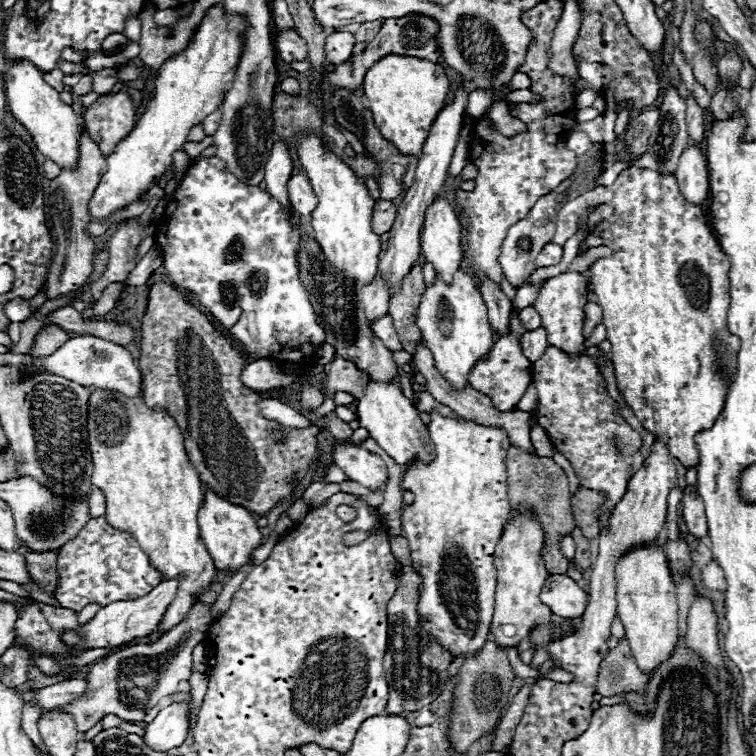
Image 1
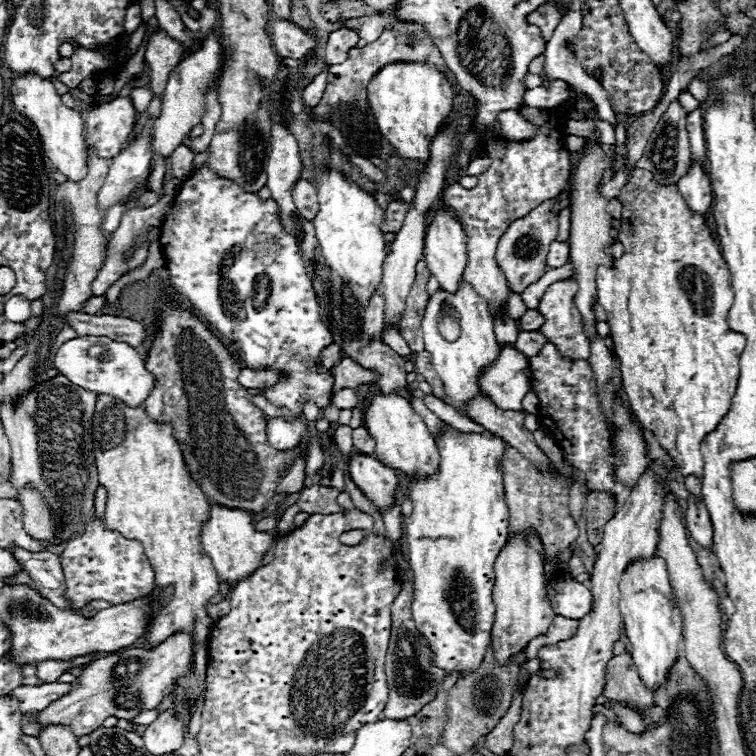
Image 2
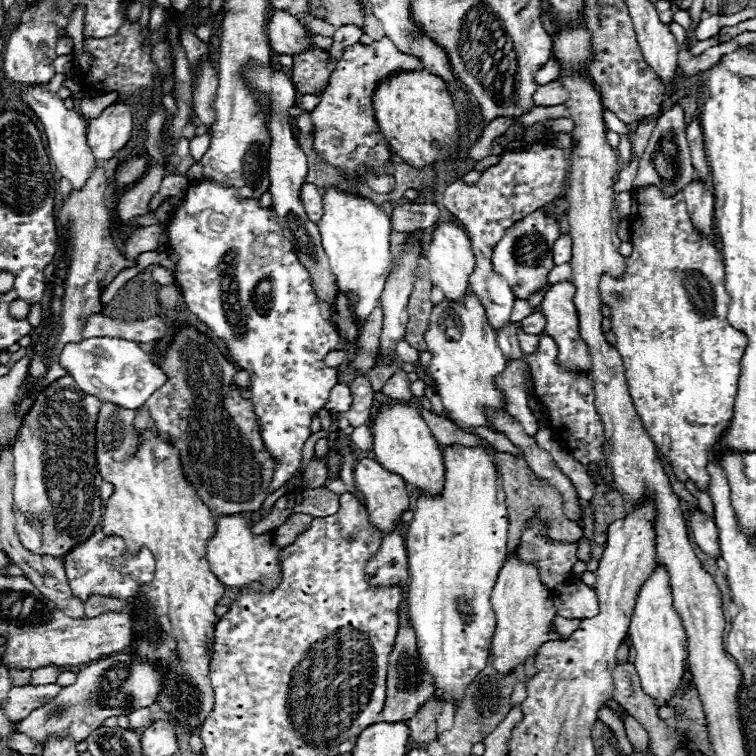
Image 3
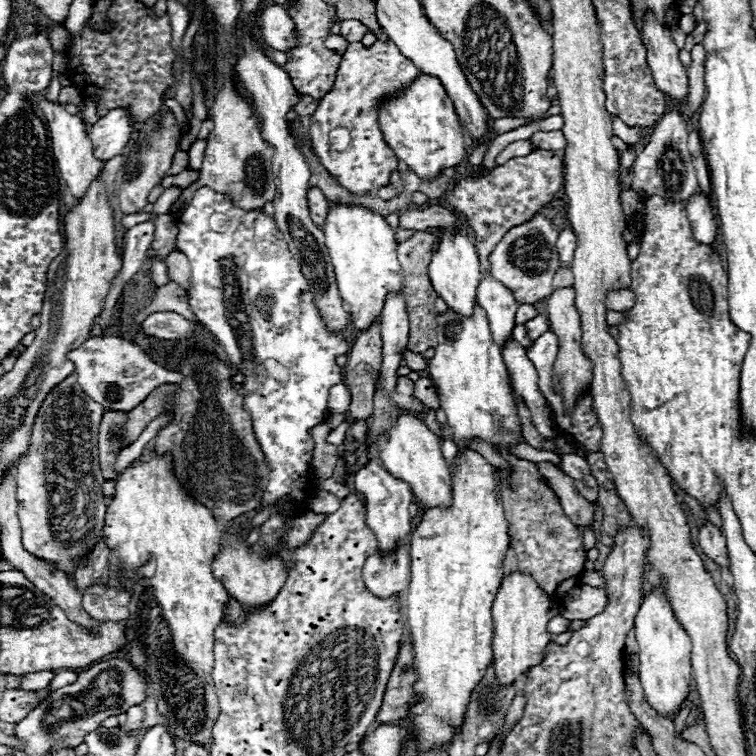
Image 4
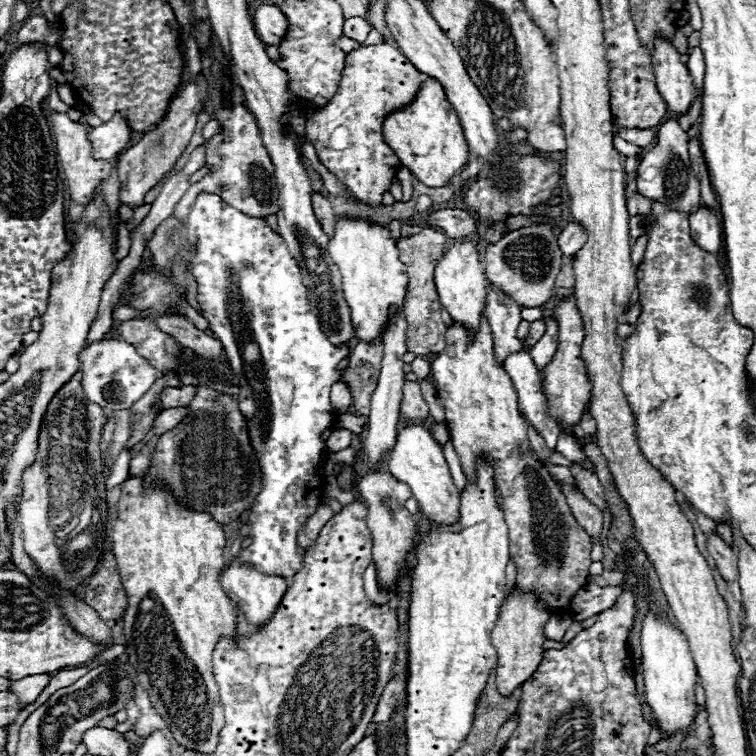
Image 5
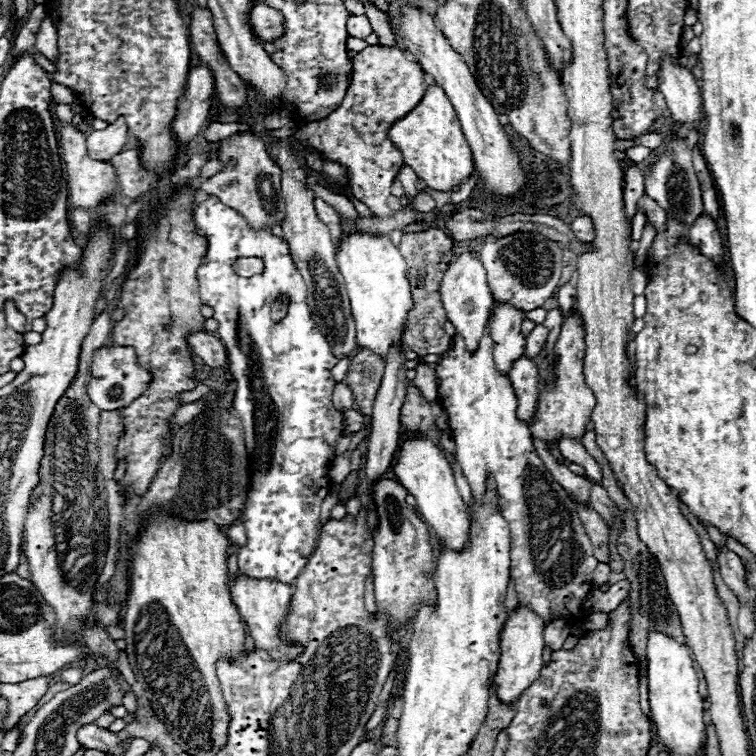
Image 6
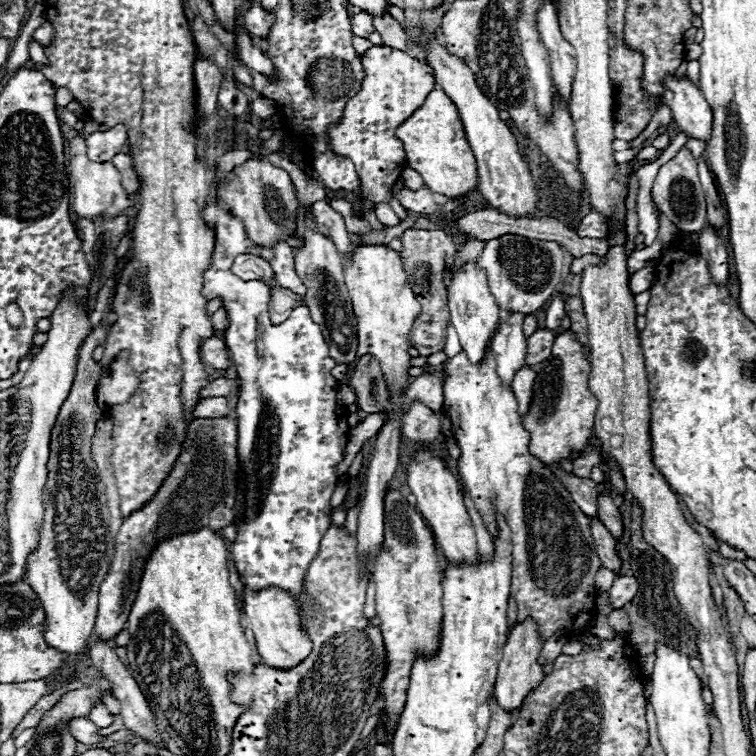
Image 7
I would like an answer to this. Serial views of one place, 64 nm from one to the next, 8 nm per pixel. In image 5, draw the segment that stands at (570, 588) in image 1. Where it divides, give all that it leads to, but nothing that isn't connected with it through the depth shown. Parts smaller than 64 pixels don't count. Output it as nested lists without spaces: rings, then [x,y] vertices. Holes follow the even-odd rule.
[[[588,584],[584,590],[580,590],[574,596],[572,608],[570,608],[570,616],[572,620],[586,620],[594,614],[600,614],[608,608],[612,608],[612,604],[616,604],[618,596],[622,594],[622,586],[606,586],[600,588],[596,584]]]

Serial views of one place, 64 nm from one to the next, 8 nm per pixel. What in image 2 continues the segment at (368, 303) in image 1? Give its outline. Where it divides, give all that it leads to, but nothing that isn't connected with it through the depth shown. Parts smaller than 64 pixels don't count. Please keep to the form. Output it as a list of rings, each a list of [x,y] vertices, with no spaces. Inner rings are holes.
[[[374,292],[368,308],[364,310],[364,332],[370,340],[382,336],[384,328],[384,298],[380,292]]]

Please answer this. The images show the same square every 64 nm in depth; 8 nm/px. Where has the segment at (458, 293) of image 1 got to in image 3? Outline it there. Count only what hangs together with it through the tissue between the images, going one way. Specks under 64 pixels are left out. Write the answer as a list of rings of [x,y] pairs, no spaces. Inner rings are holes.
[[[468,294],[464,298],[464,304],[442,302],[440,306],[434,306],[432,316],[430,316],[430,330],[426,332],[426,344],[428,344],[428,350],[432,352],[432,360],[428,364],[428,374],[432,376],[432,380],[436,384],[436,392],[442,398],[448,418],[460,430],[478,428],[478,426],[486,426],[486,428],[494,430],[492,424],[488,422],[484,410],[492,408],[496,412],[500,412],[500,410],[506,412],[504,394],[494,384],[496,376],[502,374],[502,370],[506,368],[506,360],[498,348],[496,332],[490,328],[486,310],[480,304],[480,300],[474,294]],[[444,322],[452,322],[452,324],[460,326],[458,340],[446,336]]]

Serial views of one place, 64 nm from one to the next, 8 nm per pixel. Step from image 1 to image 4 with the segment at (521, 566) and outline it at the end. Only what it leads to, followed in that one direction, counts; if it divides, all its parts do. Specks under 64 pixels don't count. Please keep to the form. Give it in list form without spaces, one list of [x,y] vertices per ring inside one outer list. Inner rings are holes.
[[[514,572],[512,576],[504,576],[504,582],[494,600],[494,636],[492,636],[492,650],[494,650],[494,670],[498,676],[500,686],[512,684],[518,676],[528,672],[528,668],[542,662],[542,652],[550,640],[559,645],[566,644],[572,631],[554,635],[546,632],[546,624],[550,618],[558,614],[554,602],[538,588],[532,576],[524,576]]]

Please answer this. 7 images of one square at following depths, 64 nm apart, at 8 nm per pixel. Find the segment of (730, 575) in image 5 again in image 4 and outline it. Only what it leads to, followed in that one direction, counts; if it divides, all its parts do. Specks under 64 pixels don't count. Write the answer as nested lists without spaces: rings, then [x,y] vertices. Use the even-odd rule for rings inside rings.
[[[712,524],[698,528],[698,532],[700,532],[698,542],[700,542],[700,548],[704,550],[704,554],[710,556],[720,568],[730,568],[728,548],[726,548],[726,540],[724,540],[722,532]]]

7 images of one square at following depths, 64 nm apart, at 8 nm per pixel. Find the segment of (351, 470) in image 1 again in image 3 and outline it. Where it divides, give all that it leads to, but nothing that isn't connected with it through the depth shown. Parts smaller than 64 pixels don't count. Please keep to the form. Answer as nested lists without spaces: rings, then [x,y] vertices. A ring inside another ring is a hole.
[[[362,458],[356,464],[356,470],[354,470],[354,484],[356,484],[356,490],[360,490],[362,496],[364,496],[364,504],[368,508],[368,516],[370,516],[368,518],[370,524],[376,526],[382,534],[390,534],[394,530],[394,526],[398,522],[402,522],[402,514],[410,506],[410,496],[408,496],[406,482],[400,476],[382,468],[376,460]]]

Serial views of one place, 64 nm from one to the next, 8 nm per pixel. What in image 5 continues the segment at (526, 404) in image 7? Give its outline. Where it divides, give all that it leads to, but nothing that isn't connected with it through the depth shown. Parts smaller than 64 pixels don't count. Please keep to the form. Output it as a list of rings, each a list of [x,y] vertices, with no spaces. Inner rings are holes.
[[[526,350],[512,354],[506,358],[504,368],[514,384],[518,404],[520,404],[520,414],[532,424],[540,436],[546,440],[548,448],[556,452],[556,440],[560,436],[560,426],[548,418],[546,414],[546,398],[542,392],[542,376],[530,358]]]

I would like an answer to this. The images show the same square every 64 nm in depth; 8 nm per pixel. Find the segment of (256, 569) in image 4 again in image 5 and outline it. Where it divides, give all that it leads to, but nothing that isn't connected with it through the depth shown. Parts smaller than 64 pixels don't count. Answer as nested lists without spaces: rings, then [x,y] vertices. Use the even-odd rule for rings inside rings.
[[[232,562],[230,566],[224,568],[224,572],[222,572],[222,586],[224,586],[226,594],[230,596],[230,600],[238,606],[238,610],[244,612],[248,624],[254,626],[254,628],[264,626],[274,616],[276,608],[280,606],[280,602],[282,602],[282,598],[284,598],[284,594],[288,590],[288,582],[284,578],[254,572],[254,568],[240,566],[238,562]]]

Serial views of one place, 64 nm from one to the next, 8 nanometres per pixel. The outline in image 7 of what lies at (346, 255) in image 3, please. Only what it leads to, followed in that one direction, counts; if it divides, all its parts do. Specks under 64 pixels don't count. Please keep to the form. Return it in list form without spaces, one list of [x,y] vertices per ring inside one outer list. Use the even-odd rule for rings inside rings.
[[[360,246],[354,250],[354,258],[344,262],[344,280],[358,320],[358,352],[376,356],[390,390],[404,394],[410,380],[408,370],[412,368],[412,356],[408,354],[412,344],[408,336],[422,306],[410,290],[402,258],[384,246]]]

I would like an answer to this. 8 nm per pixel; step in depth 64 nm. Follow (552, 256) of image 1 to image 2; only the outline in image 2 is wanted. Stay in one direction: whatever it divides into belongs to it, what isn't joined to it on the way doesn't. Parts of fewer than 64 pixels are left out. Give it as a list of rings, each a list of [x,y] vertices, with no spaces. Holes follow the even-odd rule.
[[[554,240],[554,242],[550,244],[550,252],[548,252],[546,264],[548,264],[550,268],[558,268],[558,266],[564,266],[568,260],[570,260],[570,244],[568,244],[568,240],[566,240],[566,242]]]

